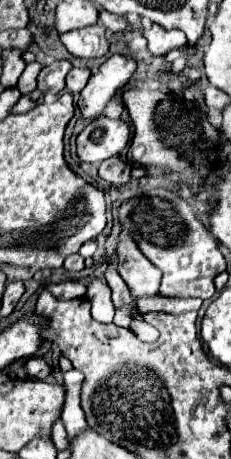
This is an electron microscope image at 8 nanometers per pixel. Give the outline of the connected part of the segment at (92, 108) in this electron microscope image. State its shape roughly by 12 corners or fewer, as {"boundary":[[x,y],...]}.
{"boundary":[[113,54],[79,96],[87,120],[129,82],[135,60]]}

